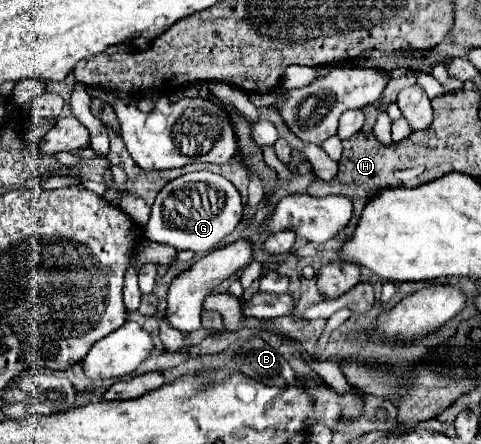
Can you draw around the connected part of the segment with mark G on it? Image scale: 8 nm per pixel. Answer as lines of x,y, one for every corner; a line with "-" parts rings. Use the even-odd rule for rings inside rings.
190,172
168,182
152,206
150,222
144,228
144,236
152,242
172,246
176,250
192,250
194,254
206,254
214,250
226,236
234,232
242,220
242,198
238,190
220,174

